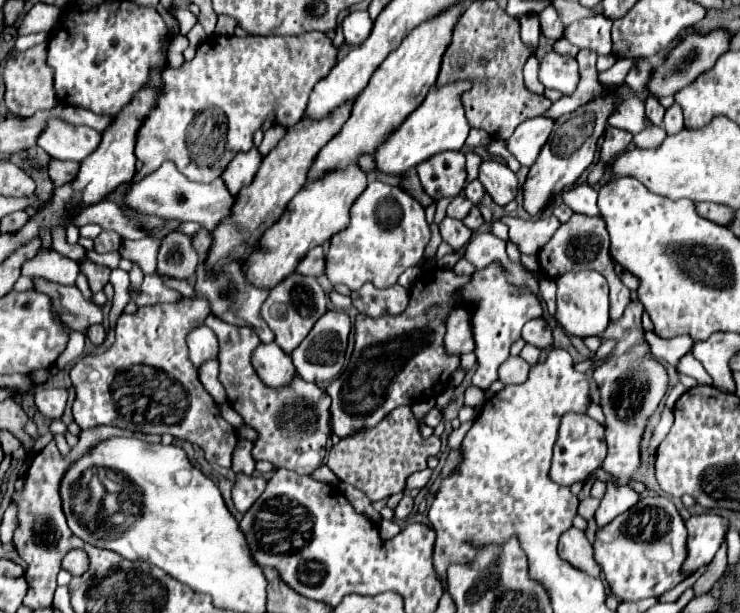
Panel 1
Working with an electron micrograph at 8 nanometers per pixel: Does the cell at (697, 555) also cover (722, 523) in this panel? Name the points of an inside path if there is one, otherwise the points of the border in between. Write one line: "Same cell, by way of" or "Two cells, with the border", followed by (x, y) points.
Same cell, by way of (705, 537)

